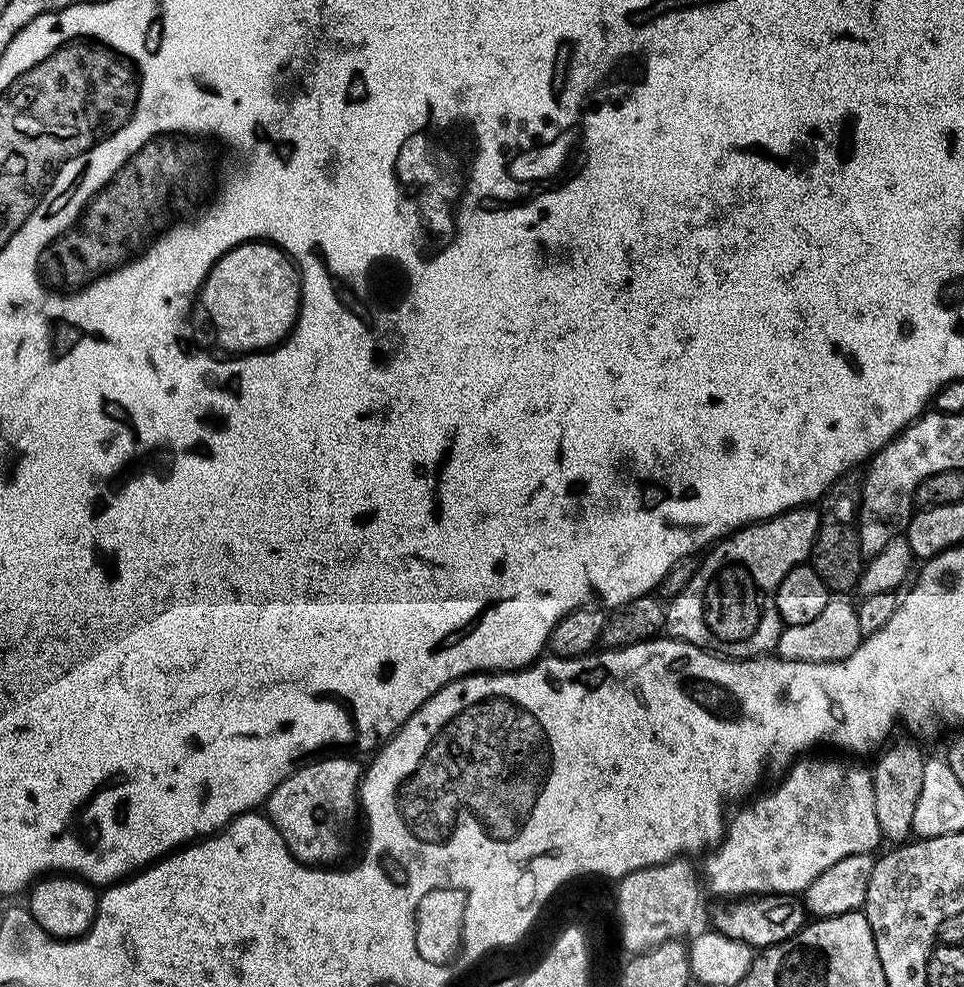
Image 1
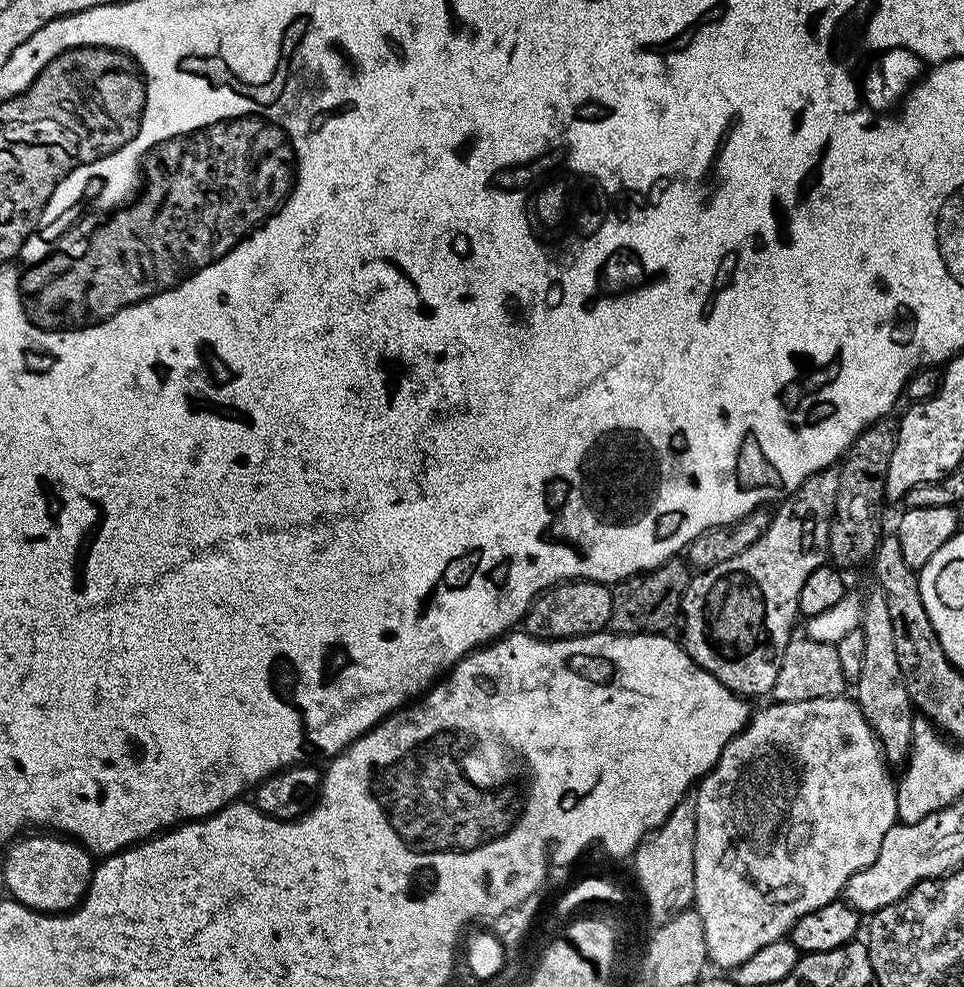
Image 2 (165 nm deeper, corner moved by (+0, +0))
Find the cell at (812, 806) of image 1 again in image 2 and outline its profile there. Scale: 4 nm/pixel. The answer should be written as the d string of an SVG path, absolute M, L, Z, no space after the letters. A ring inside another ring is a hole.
M847 695L831 696L830 698L810 698L802 702L779 702L769 703L769 708L764 708L760 713L753 715L748 721L748 725L736 735L726 746L726 750L722 750L722 754L718 758L718 762L710 769L708 775L699 781L698 789L695 793L696 798L696 829L694 830L694 910L702 918L704 929L706 930L706 950L708 951L708 959L713 965L717 964L720 970L735 970L739 964L746 962L746 958L750 958L754 954L758 954L758 950L762 950L762 946L770 946L770 942L785 939L791 933L792 927L798 922L798 918L802 918L806 914L810 914L814 910L818 910L822 906L831 904L843 893L846 882L854 874L858 874L858 870L862 870L866 866L870 866L870 862L874 862L874 858L878 858L878 850L882 850L882 838L886 838L886 830L890 830L897 824L896 819L896 786L897 781L891 776L890 765L884 758L884 752L880 748L878 738L874 734L874 730L870 726L870 722L862 714L862 710L857 706L855 699L849 698Z

